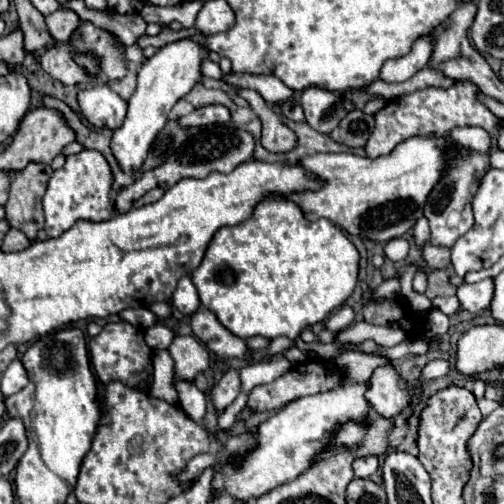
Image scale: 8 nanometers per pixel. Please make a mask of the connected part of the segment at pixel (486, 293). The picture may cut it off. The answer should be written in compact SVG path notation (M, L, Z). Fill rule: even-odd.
M484 278L476 284L462 284L458 288L458 300L462 304L462 308L470 314L480 314L482 310L486 310L494 298L494 280L492 278Z

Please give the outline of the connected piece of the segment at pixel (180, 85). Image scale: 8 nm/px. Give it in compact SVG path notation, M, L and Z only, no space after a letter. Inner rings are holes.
M180 38L176 42L162 46L152 58L148 58L142 64L138 72L136 92L128 100L126 120L120 126L120 130L114 130L112 144L110 144L112 154L120 162L122 170L138 170L142 166L142 162L146 160L148 148L152 140L156 138L156 134L160 132L160 128L164 128L172 106L180 98L184 98L194 88L194 84L200 80L202 62L206 58L208 58L206 46L194 42L192 38Z

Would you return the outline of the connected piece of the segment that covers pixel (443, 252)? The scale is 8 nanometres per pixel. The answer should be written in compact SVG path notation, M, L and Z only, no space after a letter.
M426 244L422 256L424 256L428 268L432 268L432 270L436 270L436 268L446 268L446 266L450 264L450 248L446 248L446 246Z

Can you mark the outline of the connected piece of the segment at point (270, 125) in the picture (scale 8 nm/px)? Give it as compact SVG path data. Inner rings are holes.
M240 90L238 96L242 96L250 104L254 114L260 118L262 122L260 142L268 152L290 152L296 148L298 138L294 130L280 120L280 116L264 102L264 98L256 90Z

